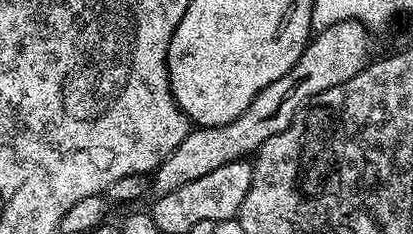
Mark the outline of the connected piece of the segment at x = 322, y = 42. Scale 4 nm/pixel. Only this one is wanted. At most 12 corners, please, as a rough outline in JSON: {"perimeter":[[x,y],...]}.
{"perimeter":[[366,24],[317,32],[236,117],[198,127],[153,172],[166,195],[253,156],[313,95],[360,73]]}

